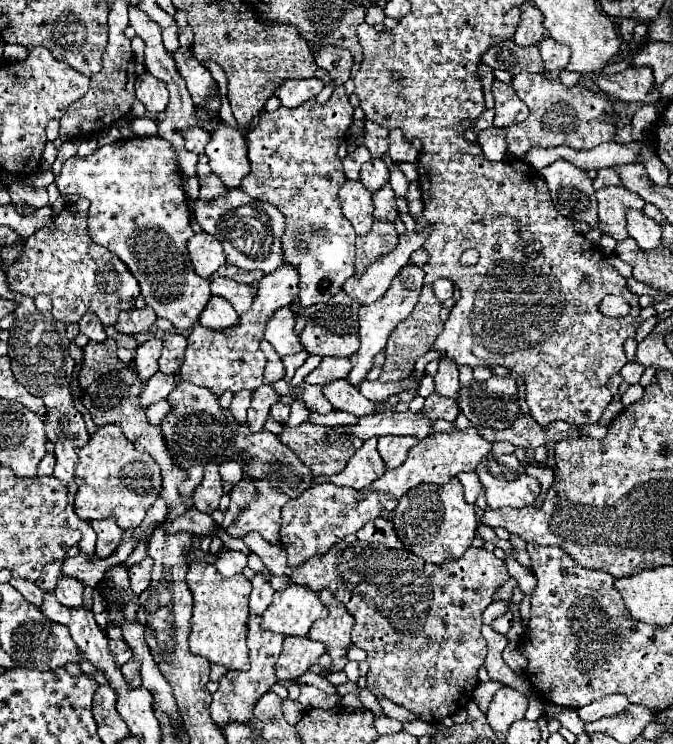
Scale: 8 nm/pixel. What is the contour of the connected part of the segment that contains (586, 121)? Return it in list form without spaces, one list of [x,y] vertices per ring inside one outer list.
[[[517,74],[511,82],[517,96],[529,106],[529,116],[525,122],[505,128],[509,154],[523,160],[531,148],[553,148],[569,146],[573,150],[589,150],[603,142],[613,142],[617,132],[617,112],[611,100],[601,92],[591,92],[577,86],[563,86],[557,80],[549,80],[543,74]]]

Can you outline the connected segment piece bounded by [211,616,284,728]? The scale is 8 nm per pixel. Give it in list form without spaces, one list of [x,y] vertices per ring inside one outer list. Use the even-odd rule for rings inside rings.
[[[249,616],[249,634],[247,634],[247,644],[249,644],[249,658],[251,658],[251,668],[247,672],[233,672],[229,670],[221,682],[219,690],[213,694],[211,702],[211,718],[213,722],[223,728],[229,722],[249,722],[255,702],[269,692],[269,688],[277,682],[275,676],[275,662],[282,652],[284,636],[281,634],[267,633],[261,630],[261,618],[259,616]]]

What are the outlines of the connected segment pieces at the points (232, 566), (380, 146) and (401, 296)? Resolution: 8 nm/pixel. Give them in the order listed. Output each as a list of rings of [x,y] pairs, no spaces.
[[[227,550],[223,552],[217,560],[215,560],[215,568],[223,574],[223,576],[233,576],[243,572],[243,568],[247,566],[247,556],[235,550]]]
[[[365,120],[365,146],[369,148],[373,158],[381,158],[389,150],[389,140],[387,140],[387,130],[371,120]]]
[[[407,264],[397,276],[395,276],[395,282],[391,284],[391,288],[387,290],[387,294],[383,298],[379,298],[377,302],[369,304],[369,306],[361,306],[359,310],[359,334],[361,334],[361,348],[349,356],[351,364],[353,364],[353,370],[349,372],[347,380],[349,384],[353,386],[359,386],[363,380],[365,380],[365,374],[369,372],[369,368],[373,366],[373,358],[375,354],[379,354],[385,344],[387,344],[387,338],[391,336],[391,332],[397,328],[397,324],[401,320],[405,320],[415,304],[417,304],[417,298],[421,294],[421,288],[423,288],[423,270],[419,266],[413,266],[413,264]]]

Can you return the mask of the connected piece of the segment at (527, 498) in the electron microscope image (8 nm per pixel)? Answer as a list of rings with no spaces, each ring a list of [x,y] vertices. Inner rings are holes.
[[[487,454],[487,458],[483,458],[475,472],[485,488],[487,504],[493,510],[501,510],[505,506],[511,508],[533,506],[535,498],[541,492],[539,480],[525,472],[515,454],[509,456]]]

